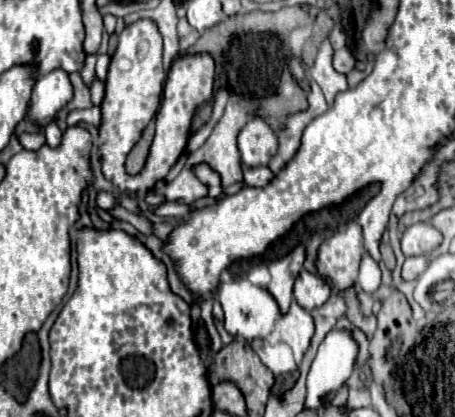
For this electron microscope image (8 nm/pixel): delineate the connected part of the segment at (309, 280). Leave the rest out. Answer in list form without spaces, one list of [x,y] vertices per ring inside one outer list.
[[[302,270],[294,282],[294,298],[304,310],[322,306],[330,298],[330,294],[330,286],[316,274],[310,274],[308,270]]]

